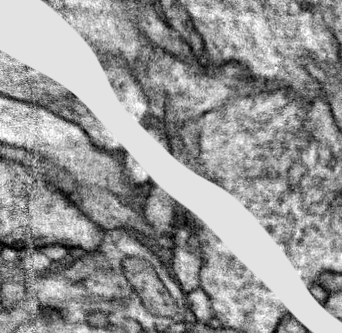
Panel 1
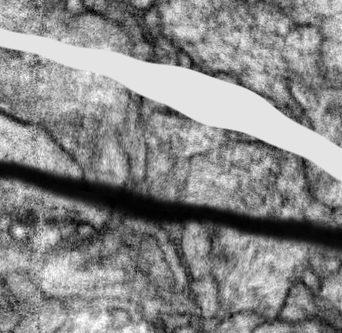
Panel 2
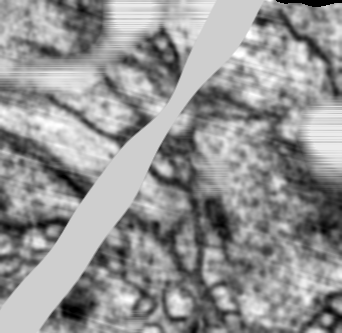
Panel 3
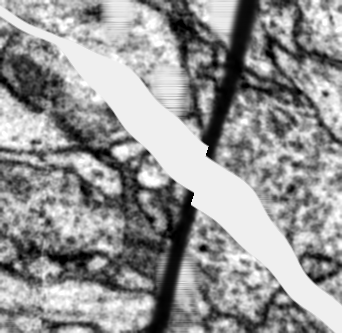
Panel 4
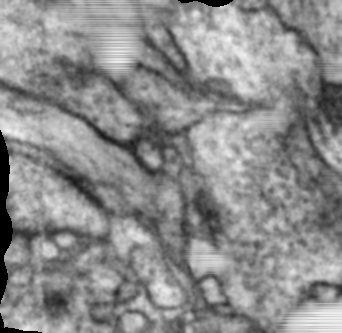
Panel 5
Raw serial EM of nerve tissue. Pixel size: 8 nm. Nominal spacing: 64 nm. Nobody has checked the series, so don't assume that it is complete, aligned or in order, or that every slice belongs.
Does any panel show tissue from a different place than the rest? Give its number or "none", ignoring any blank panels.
none

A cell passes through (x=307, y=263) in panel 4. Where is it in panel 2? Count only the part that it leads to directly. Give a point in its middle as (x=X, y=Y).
(x=323, y=265)

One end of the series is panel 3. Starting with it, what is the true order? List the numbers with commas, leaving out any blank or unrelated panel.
3, 5, 1, 2, 4

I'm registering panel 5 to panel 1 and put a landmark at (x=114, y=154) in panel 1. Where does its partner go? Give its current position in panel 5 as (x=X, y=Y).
(x=122, y=144)

